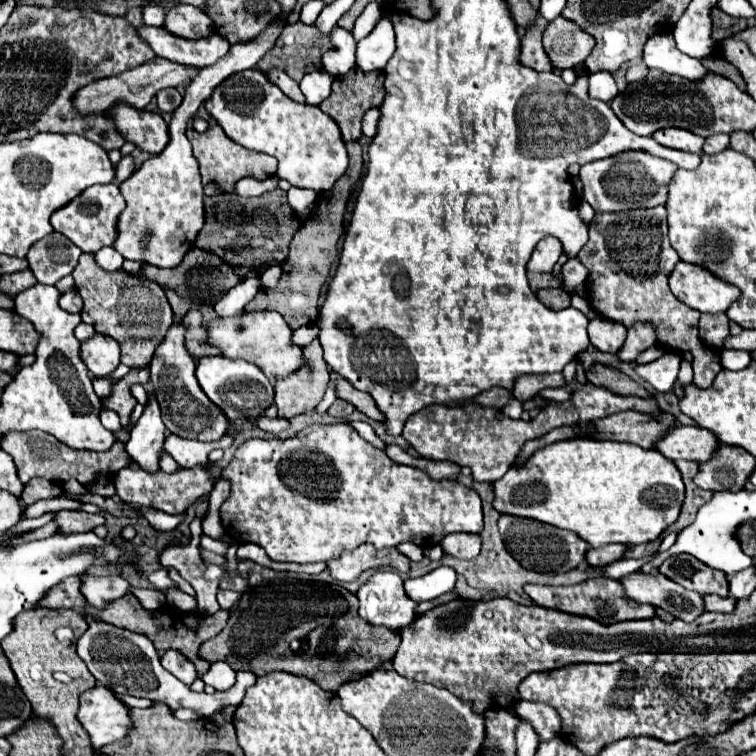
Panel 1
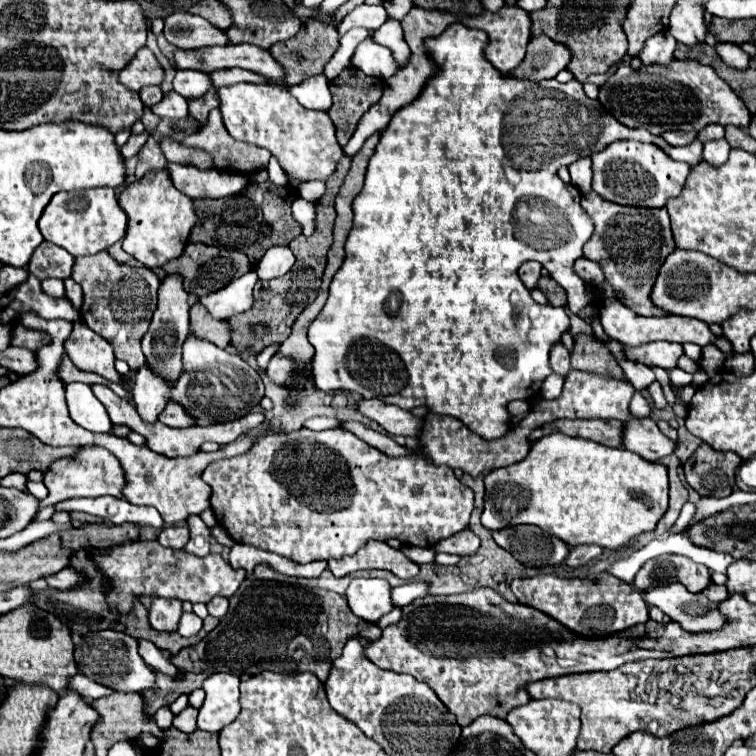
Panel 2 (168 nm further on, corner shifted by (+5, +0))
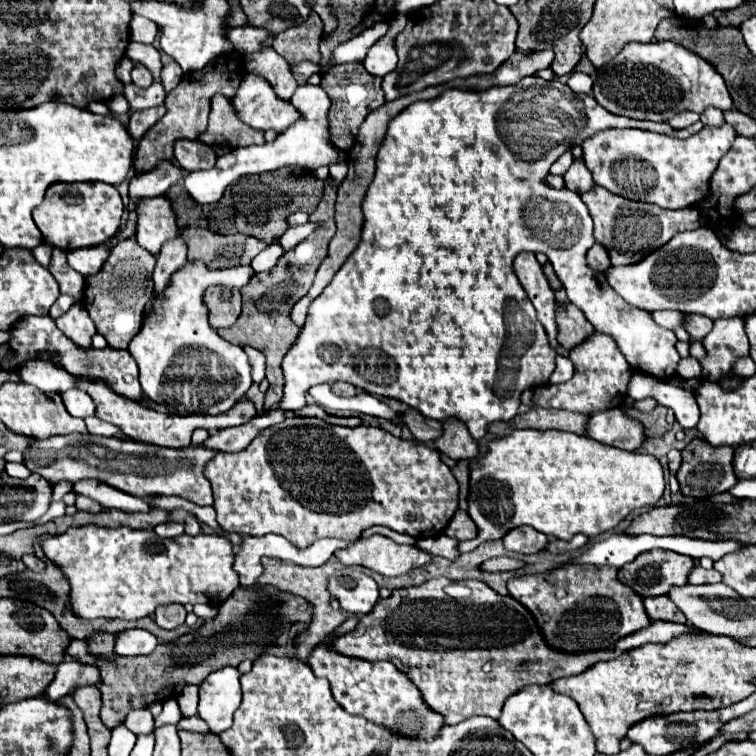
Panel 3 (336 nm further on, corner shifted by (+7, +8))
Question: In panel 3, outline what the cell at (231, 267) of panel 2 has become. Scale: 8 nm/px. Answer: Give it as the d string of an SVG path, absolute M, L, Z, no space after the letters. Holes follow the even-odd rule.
M182 229L182 239L188 245L188 261L202 261L208 269L226 269L250 265L250 261L266 247L250 235L218 235L208 229Z

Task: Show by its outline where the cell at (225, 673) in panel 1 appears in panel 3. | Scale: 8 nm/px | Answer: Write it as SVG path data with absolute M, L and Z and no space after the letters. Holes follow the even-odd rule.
M224 667L200 685L198 715L208 723L212 733L222 733L232 725L232 715L240 705L240 671L236 667Z

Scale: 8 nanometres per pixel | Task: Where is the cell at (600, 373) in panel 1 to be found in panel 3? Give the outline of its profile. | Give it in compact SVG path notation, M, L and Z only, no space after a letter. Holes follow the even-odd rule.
M572 303L560 305L560 309L556 311L556 323L558 323L558 343L564 351L576 349L594 333L590 321L586 321L586 317Z

